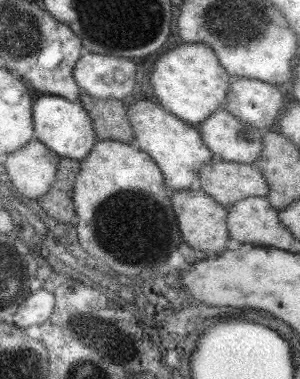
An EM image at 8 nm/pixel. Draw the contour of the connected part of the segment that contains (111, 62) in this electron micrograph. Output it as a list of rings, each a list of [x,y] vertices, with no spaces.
[[[85,52],[79,60],[76,60],[71,74],[78,88],[82,88],[89,96],[115,100],[121,100],[131,94],[137,77],[135,64],[127,58],[113,58],[101,54],[85,54]]]

